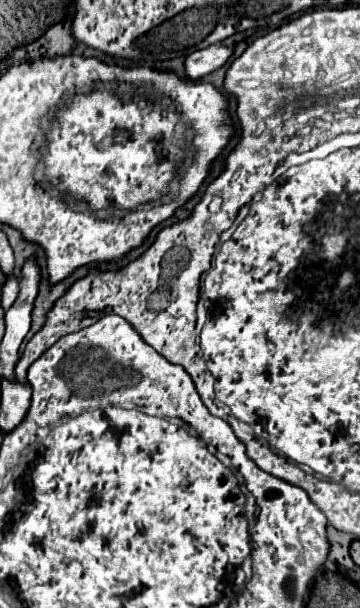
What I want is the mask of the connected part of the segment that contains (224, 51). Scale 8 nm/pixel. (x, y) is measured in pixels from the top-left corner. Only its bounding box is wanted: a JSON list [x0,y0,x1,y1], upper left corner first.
[185,44,231,80]

